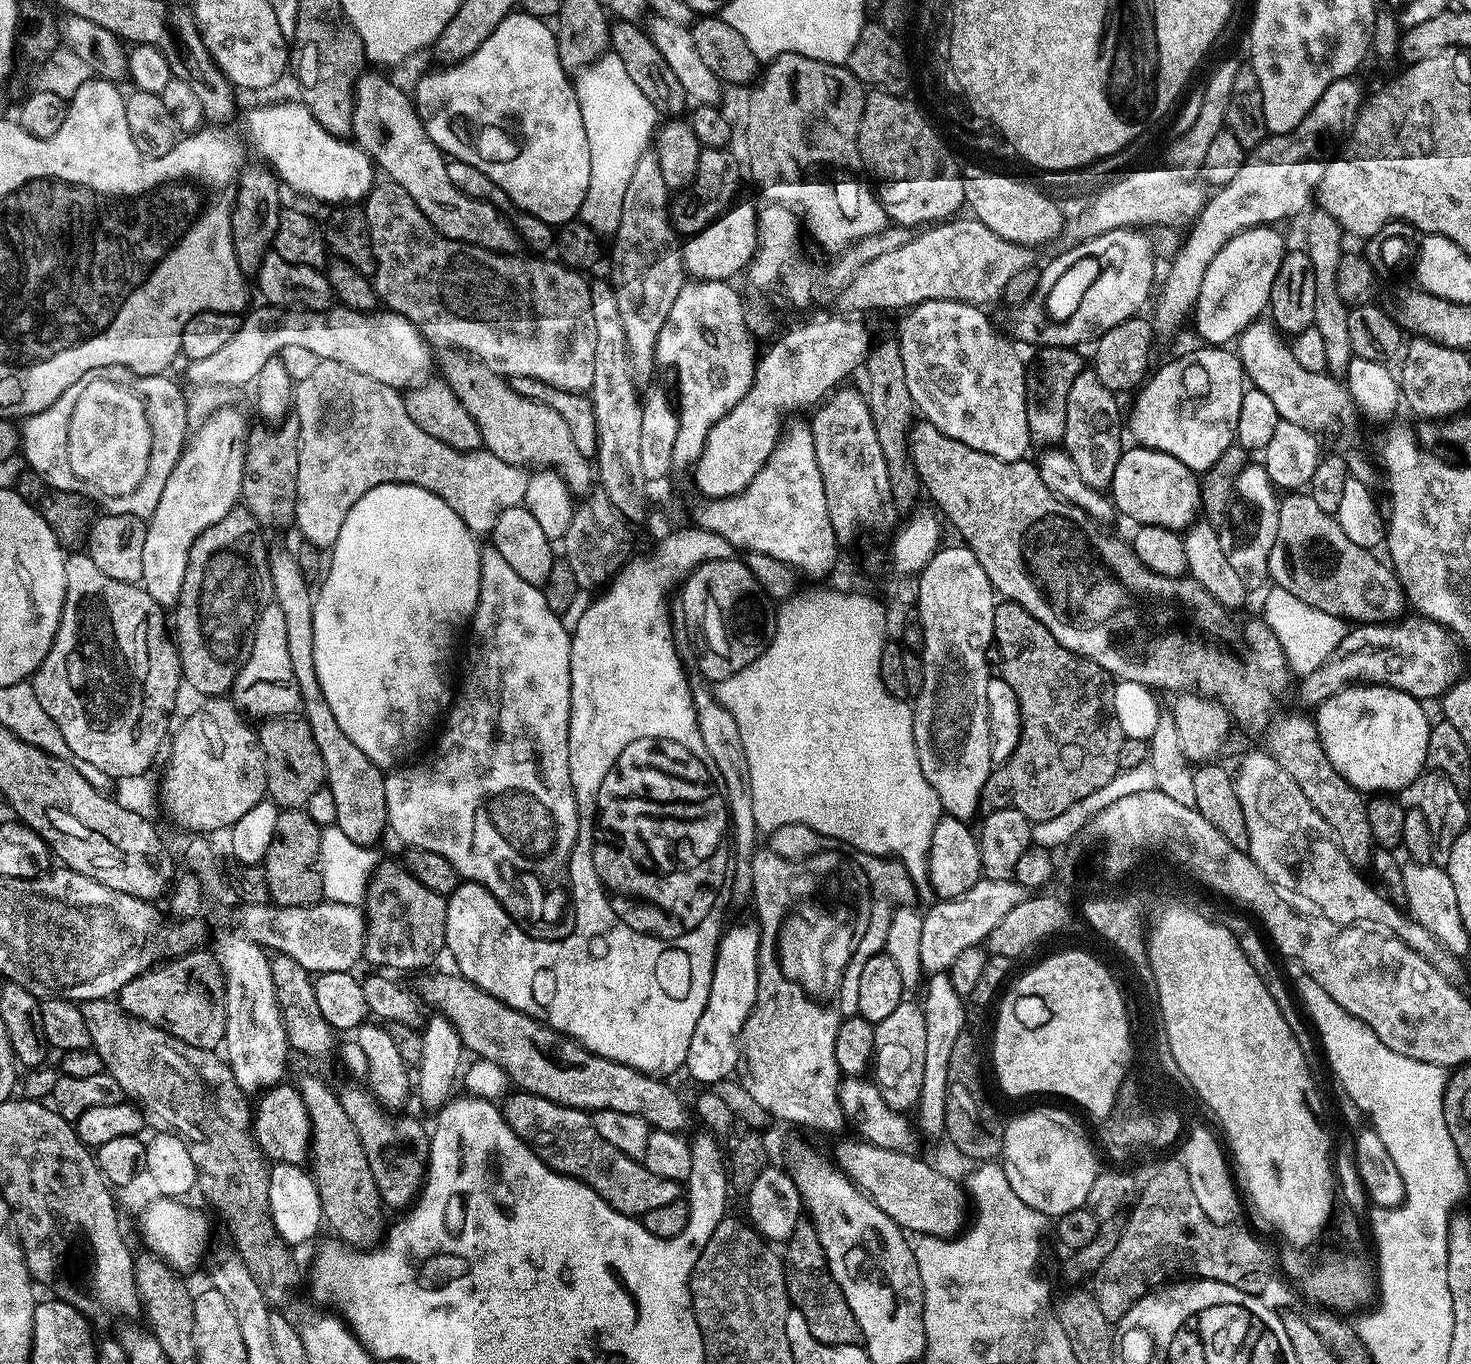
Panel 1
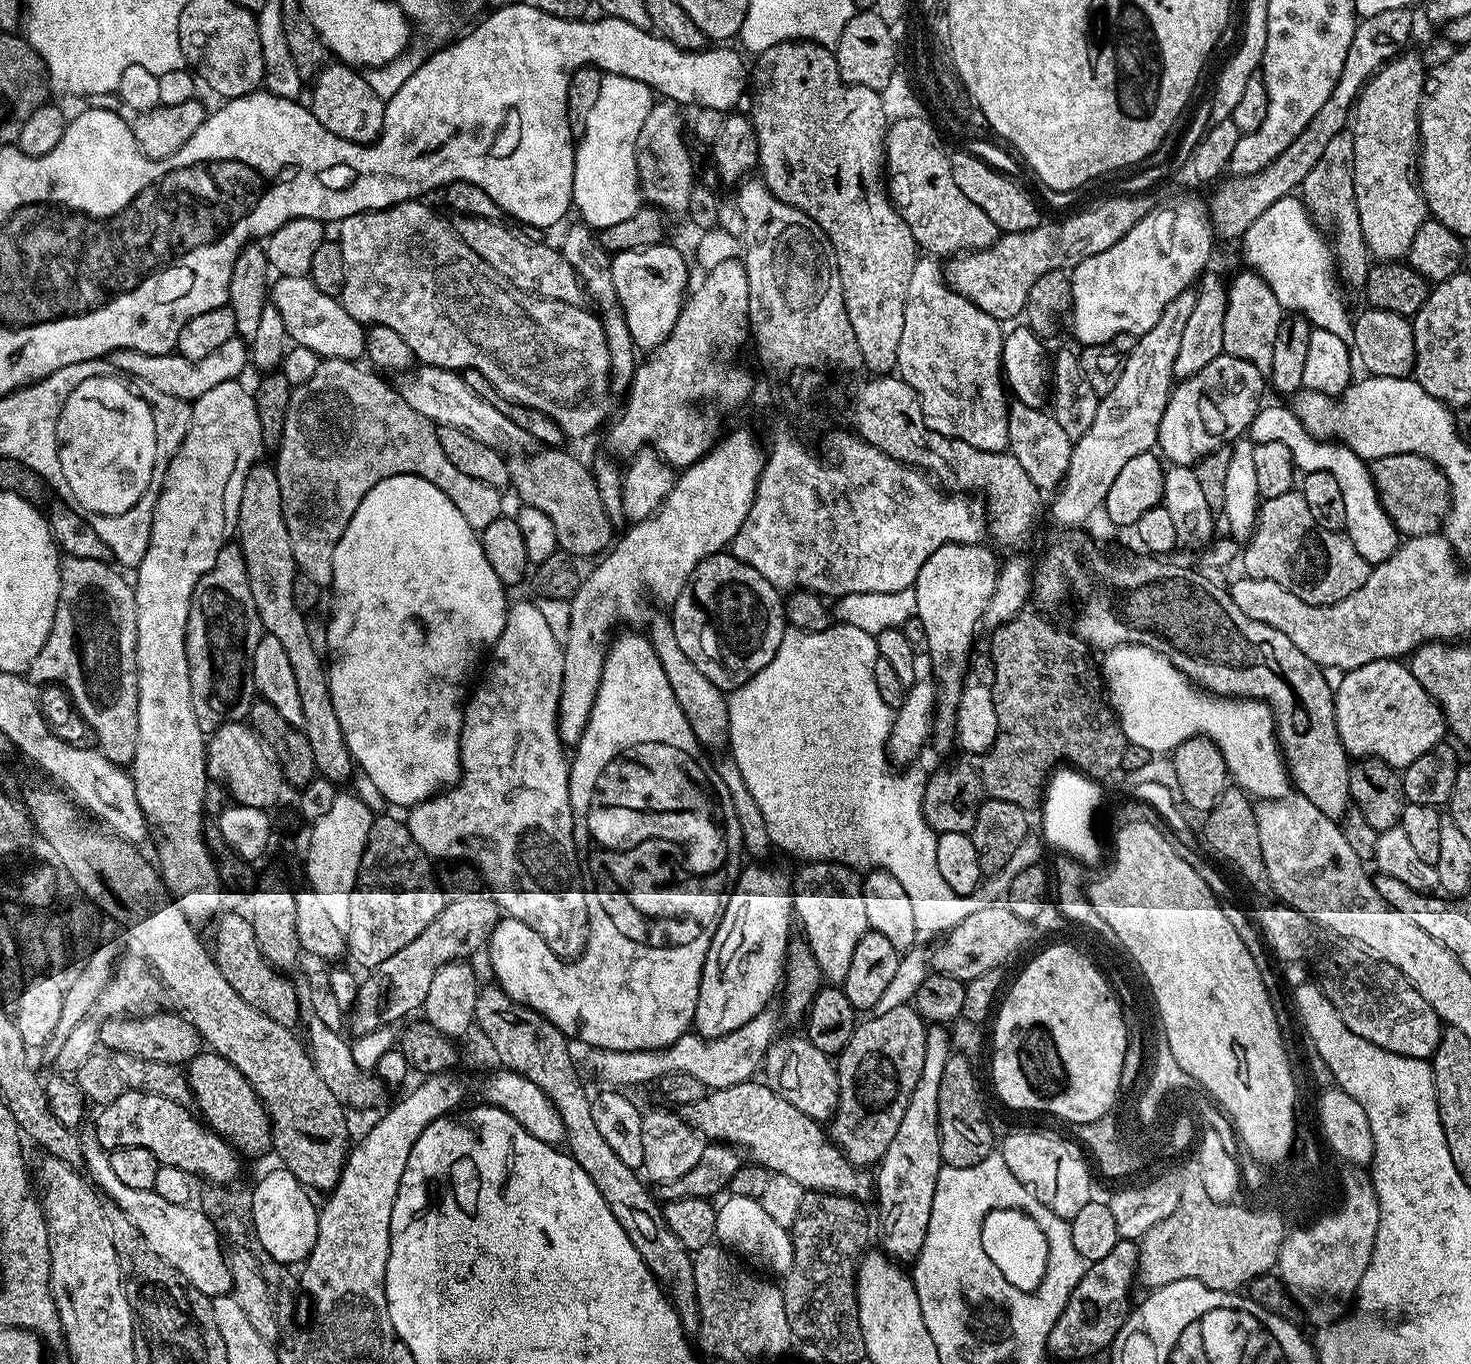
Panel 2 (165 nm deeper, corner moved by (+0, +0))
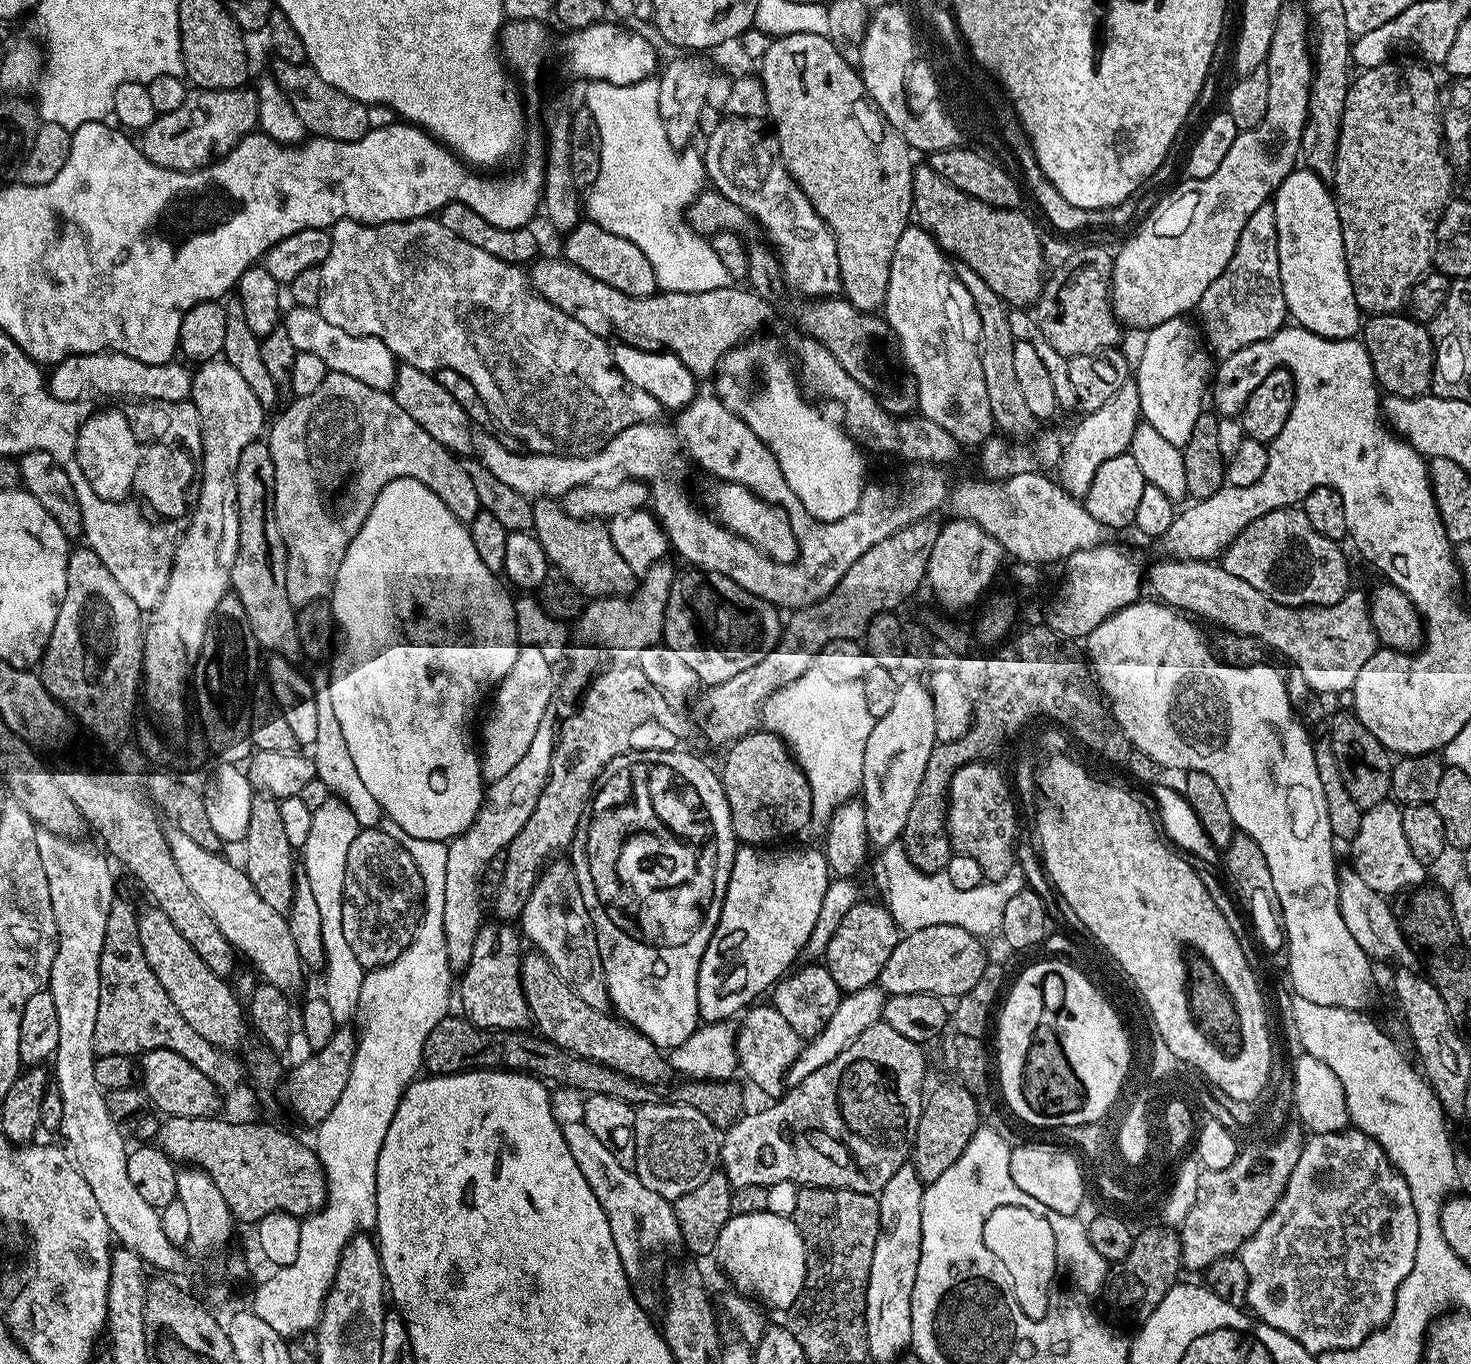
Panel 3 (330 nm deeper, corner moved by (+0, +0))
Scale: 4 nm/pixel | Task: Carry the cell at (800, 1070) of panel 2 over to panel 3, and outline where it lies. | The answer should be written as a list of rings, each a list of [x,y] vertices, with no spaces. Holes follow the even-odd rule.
[[[762,1002],[749,1007],[743,1013],[736,1030],[736,1050],[739,1060],[739,1071],[745,1072],[752,1079],[752,1084],[756,1088],[761,1088],[768,1098],[776,1098],[785,1091],[786,1077],[790,1066],[798,1058],[802,1047],[802,1038],[794,1034],[790,1022],[778,1014],[778,1010],[773,1008],[771,1003]]]

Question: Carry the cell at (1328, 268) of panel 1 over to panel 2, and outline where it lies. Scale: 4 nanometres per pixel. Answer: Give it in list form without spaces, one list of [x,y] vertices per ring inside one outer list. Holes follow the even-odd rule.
[[[1351,131],[1334,134],[1334,139],[1326,145],[1326,151],[1322,158],[1318,158],[1314,170],[1306,174],[1302,199],[1313,224],[1320,229],[1330,245],[1334,272],[1339,283],[1345,289],[1363,289],[1370,267],[1370,253],[1362,234],[1362,222],[1358,222],[1358,202],[1354,198],[1354,138]]]

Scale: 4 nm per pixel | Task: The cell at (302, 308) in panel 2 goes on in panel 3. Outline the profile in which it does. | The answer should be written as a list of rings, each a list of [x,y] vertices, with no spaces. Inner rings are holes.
[[[290,307],[282,316],[282,326],[286,334],[290,334],[290,342],[294,342],[297,352],[316,354],[325,363],[328,372],[350,374],[350,378],[358,378],[358,382],[366,382],[366,386],[374,386],[374,390],[389,391],[395,382],[398,361],[382,342],[373,336],[355,336],[346,334],[338,326],[326,322],[322,318],[319,307]]]

